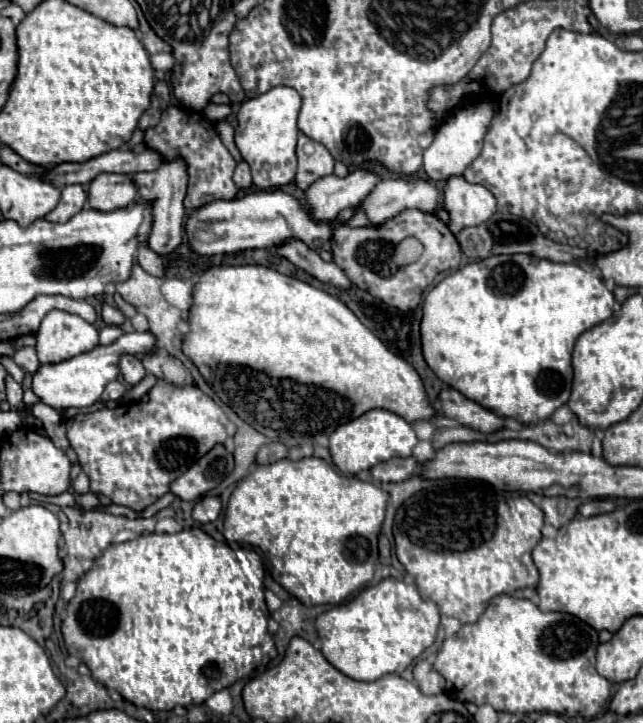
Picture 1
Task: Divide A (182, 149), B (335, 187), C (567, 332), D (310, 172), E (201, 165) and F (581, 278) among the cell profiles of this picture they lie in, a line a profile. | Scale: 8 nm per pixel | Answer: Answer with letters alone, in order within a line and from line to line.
A E
B
C F
D

